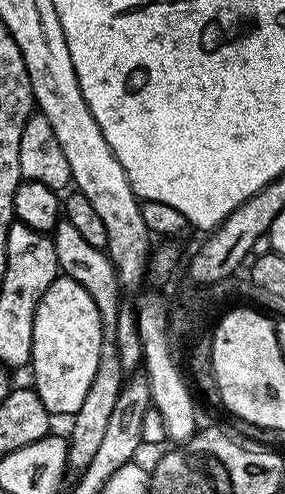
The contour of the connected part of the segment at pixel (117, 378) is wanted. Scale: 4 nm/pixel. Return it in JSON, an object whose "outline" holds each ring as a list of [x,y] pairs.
{"outline":[[[59,221],[52,231],[54,247],[56,248],[56,260],[58,269],[63,275],[76,284],[80,284],[96,300],[96,308],[102,317],[102,358],[96,364],[96,376],[92,376],[92,388],[88,388],[88,396],[84,396],[84,404],[80,404],[78,411],[72,416],[74,422],[70,426],[68,433],[68,466],[71,471],[81,472],[89,467],[92,456],[99,451],[99,445],[103,441],[107,423],[111,417],[112,408],[116,405],[116,398],[124,383],[124,371],[120,364],[118,355],[118,344],[116,342],[116,323],[120,307],[118,307],[118,273],[114,270],[114,265],[110,255],[100,246],[88,244],[76,228],[68,221]]]}

